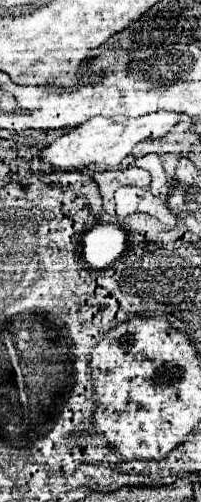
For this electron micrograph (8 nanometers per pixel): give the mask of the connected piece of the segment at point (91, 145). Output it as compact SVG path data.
M153 112L141 118L129 118L125 122L113 122L111 118L91 118L85 124L69 130L61 138L57 138L49 148L41 150L41 160L49 162L53 166L71 166L71 168L83 168L89 164L101 164L101 166L119 166L125 156L131 154L133 146L143 140L157 140L163 138L175 124L179 122L177 112Z

